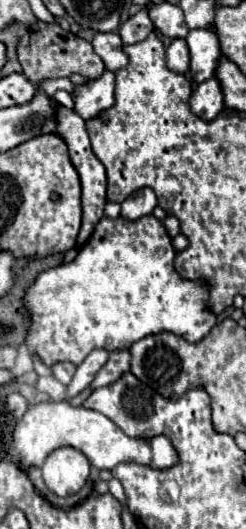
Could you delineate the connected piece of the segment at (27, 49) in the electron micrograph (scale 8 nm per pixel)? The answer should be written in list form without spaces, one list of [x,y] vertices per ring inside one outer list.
[[[36,21],[32,27],[28,27],[28,33],[22,37],[22,41],[18,45],[18,61],[24,69],[24,75],[34,85],[40,85],[46,79],[70,77],[72,73],[80,73],[82,77],[92,81],[92,79],[100,77],[100,73],[106,71],[104,61],[100,61],[100,57],[94,53],[92,45],[86,39],[64,31],[56,23],[50,25],[50,23],[42,23],[42,21]]]

